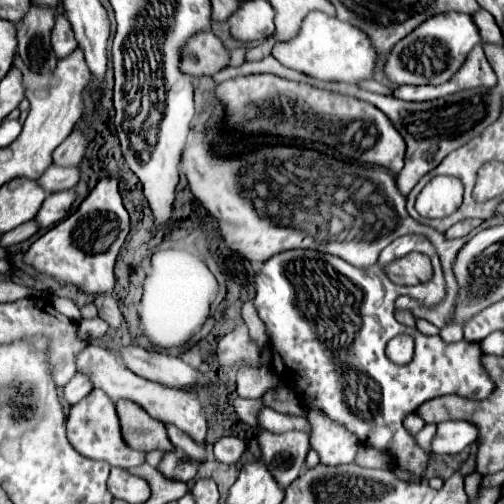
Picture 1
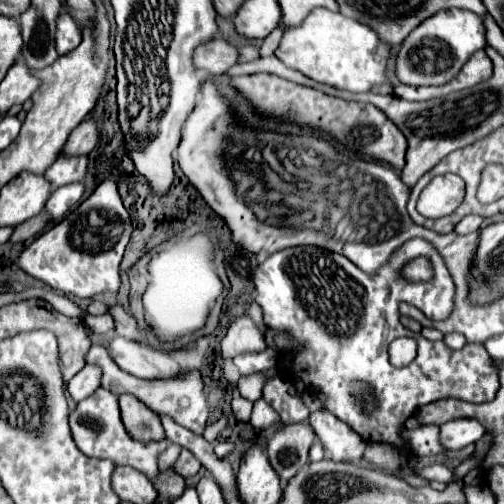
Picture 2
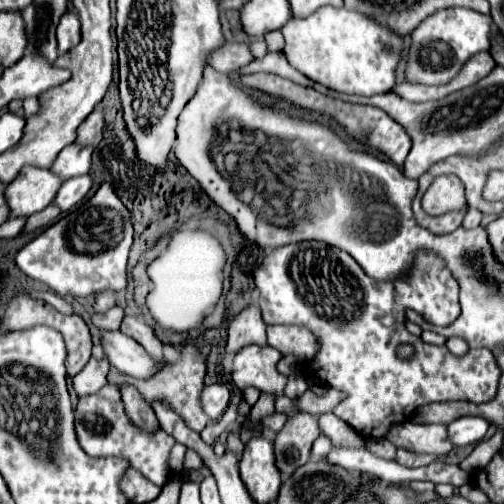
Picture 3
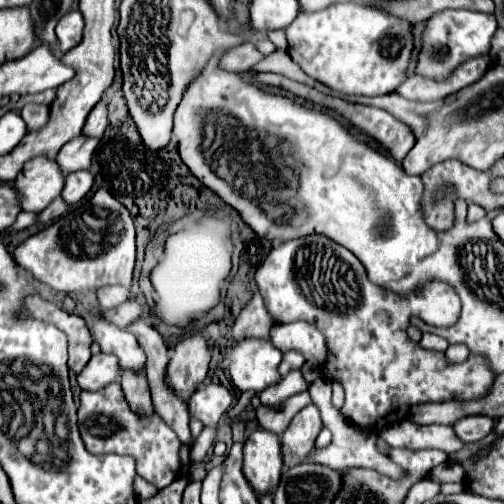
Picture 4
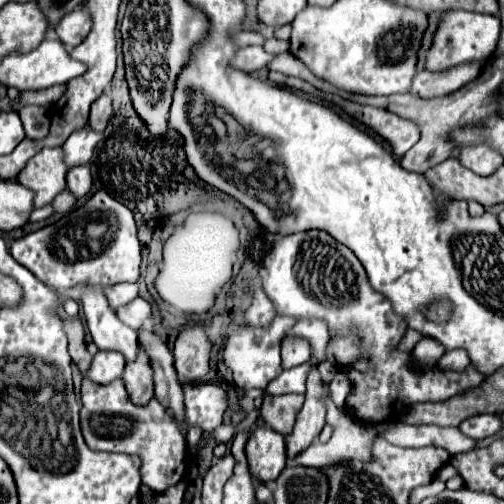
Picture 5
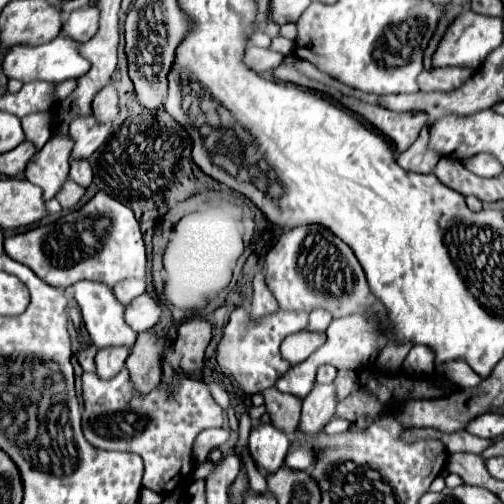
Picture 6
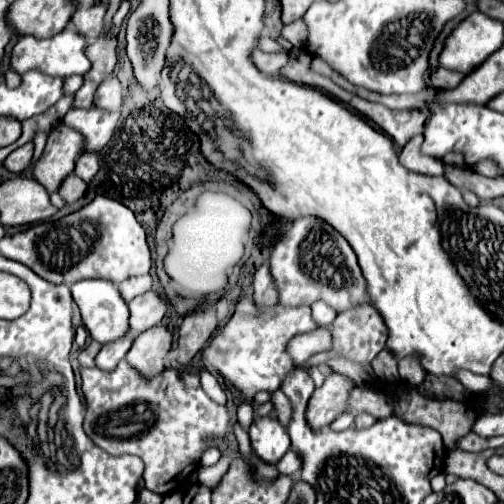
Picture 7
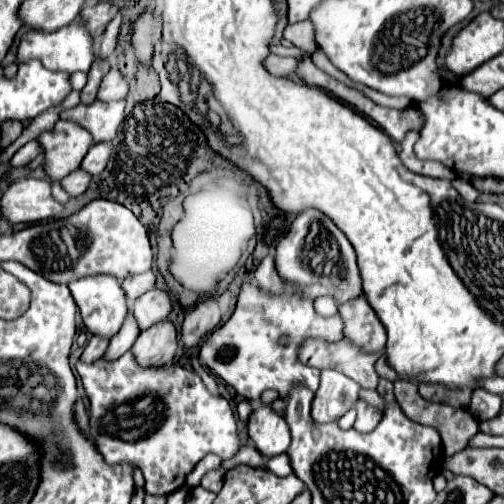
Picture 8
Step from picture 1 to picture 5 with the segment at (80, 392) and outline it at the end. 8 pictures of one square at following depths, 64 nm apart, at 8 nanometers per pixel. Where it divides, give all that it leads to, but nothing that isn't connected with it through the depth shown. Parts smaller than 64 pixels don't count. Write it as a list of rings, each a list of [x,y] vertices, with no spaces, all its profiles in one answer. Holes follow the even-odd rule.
[[[96,352],[84,378],[92,380],[94,384],[108,384],[122,376],[124,366],[126,366],[126,360],[118,352]]]

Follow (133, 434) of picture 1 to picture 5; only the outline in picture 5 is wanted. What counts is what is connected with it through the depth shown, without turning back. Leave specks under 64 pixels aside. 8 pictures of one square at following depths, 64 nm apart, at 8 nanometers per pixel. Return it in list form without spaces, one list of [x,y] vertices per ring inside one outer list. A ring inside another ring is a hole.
[[[140,352],[134,362],[126,364],[122,380],[134,404],[148,404],[148,400],[154,398],[152,368],[150,368],[150,358],[146,356],[146,352]]]

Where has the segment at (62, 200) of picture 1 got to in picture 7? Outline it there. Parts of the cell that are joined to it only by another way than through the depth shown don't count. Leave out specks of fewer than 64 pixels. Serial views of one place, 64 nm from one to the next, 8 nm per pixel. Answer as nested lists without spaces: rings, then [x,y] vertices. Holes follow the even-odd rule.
[[[86,152],[82,154],[78,160],[76,160],[76,168],[74,168],[74,174],[76,176],[82,176],[84,182],[90,182],[94,178],[94,174],[98,172],[98,156],[92,152]]]

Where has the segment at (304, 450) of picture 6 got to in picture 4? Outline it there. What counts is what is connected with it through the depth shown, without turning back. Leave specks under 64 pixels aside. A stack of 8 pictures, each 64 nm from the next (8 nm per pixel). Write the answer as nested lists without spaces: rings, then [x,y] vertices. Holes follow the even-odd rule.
[[[318,378],[308,386],[308,392],[314,400],[314,404],[320,408],[322,416],[324,416],[324,426],[334,426],[334,438],[332,444],[328,448],[322,450],[314,450],[312,452],[312,460],[324,466],[330,466],[334,470],[344,470],[344,468],[376,468],[376,472],[384,472],[384,476],[392,476],[392,480],[400,480],[400,476],[404,476],[404,468],[400,468],[398,464],[394,464],[392,460],[388,460],[388,456],[382,456],[376,450],[376,432],[364,432],[358,426],[354,426],[352,422],[348,422],[338,408],[332,406],[330,398],[332,398],[332,388],[330,382],[326,378]]]

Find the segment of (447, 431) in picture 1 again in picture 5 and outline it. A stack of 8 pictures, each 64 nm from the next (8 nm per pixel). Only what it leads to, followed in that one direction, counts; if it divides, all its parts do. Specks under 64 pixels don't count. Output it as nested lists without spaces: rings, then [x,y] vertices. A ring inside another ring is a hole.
[[[480,414],[464,420],[460,426],[460,432],[472,440],[482,440],[486,436],[496,434],[502,428],[502,422],[498,422],[498,416],[494,414]]]

